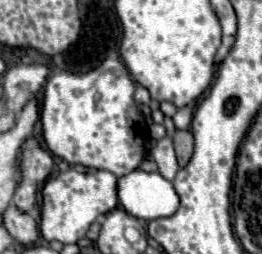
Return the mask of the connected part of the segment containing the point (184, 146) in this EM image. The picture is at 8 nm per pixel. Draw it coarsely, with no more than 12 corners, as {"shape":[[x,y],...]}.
{"shape":[[175,130],[173,146],[179,166],[193,154],[193,134]]}

